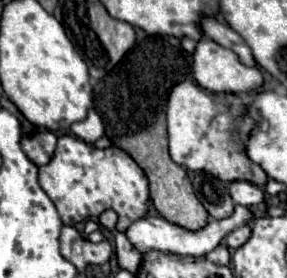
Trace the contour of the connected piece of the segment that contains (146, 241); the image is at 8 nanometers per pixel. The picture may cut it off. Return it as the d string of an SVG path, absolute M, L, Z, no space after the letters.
M236 206L234 208L234 214L224 218L224 220L210 220L202 230L196 230L196 232L188 232L180 226L174 226L170 222L166 222L164 218L160 216L144 216L144 218L138 218L136 222L132 222L126 230L126 236L130 240L130 244L142 254L146 256L148 252L152 250L158 250L158 252L170 252L170 254L180 254L180 256L204 256L208 252L212 252L222 240L226 234L230 234L232 230L248 224L254 220L254 212L246 206Z

